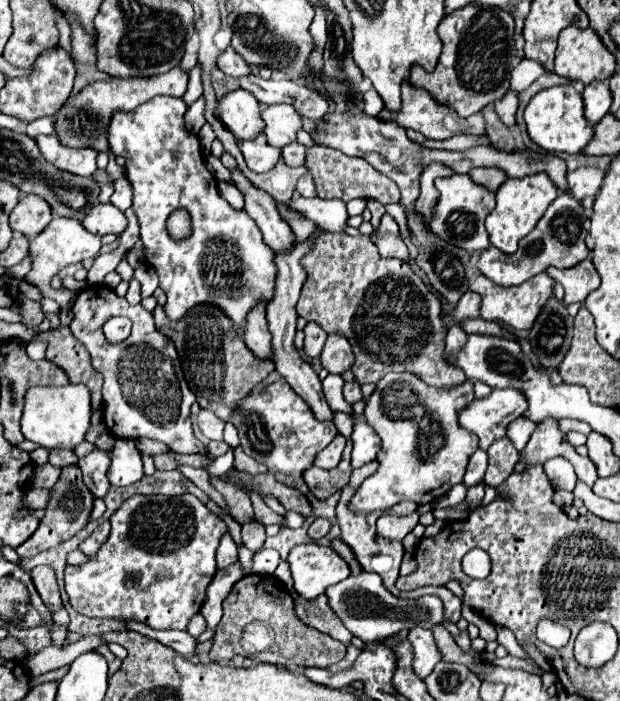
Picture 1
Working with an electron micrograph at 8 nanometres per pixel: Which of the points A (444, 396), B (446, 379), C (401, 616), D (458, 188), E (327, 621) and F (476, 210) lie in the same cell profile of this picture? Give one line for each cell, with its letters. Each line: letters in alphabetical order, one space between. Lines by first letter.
A
B
C
D F
E

